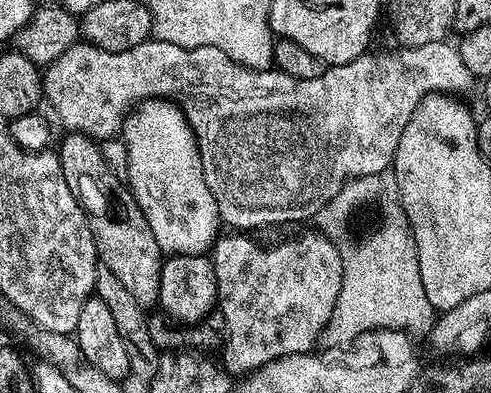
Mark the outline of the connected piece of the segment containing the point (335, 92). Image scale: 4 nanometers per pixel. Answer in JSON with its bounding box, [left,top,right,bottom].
[188,40,473,230]

